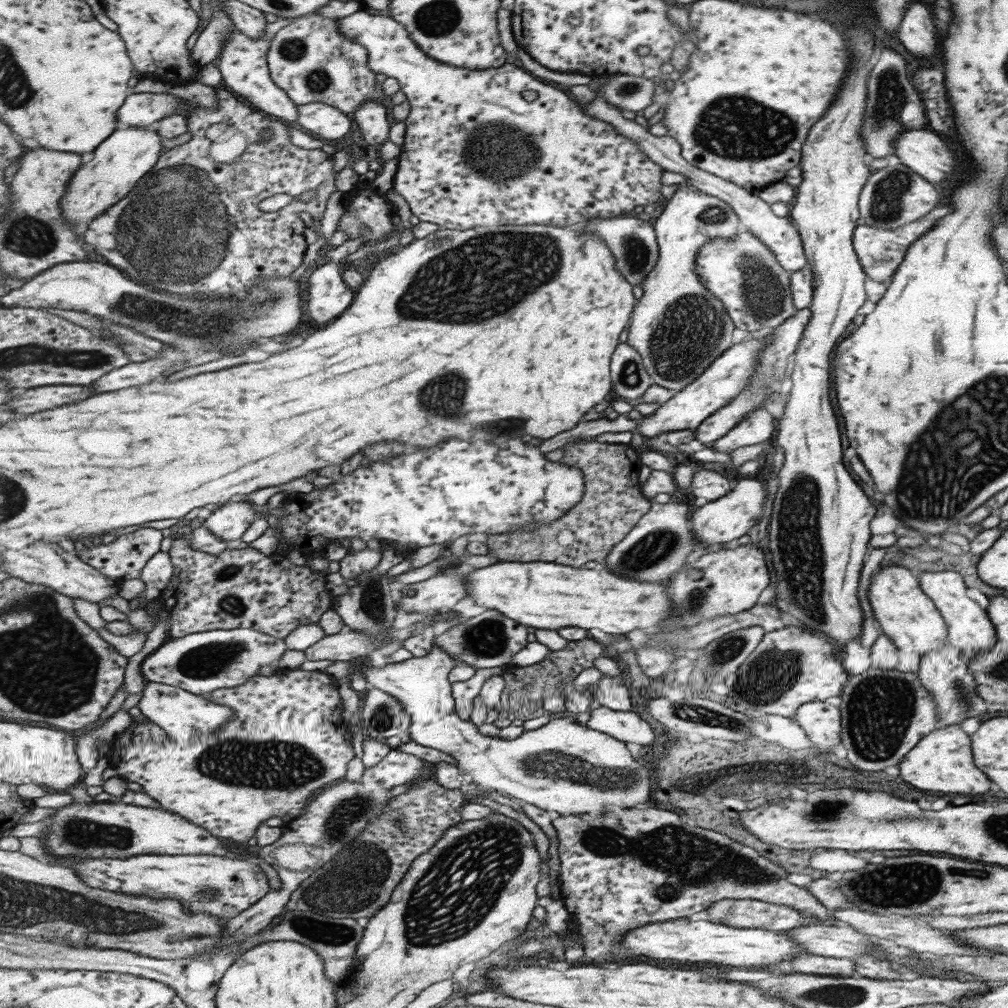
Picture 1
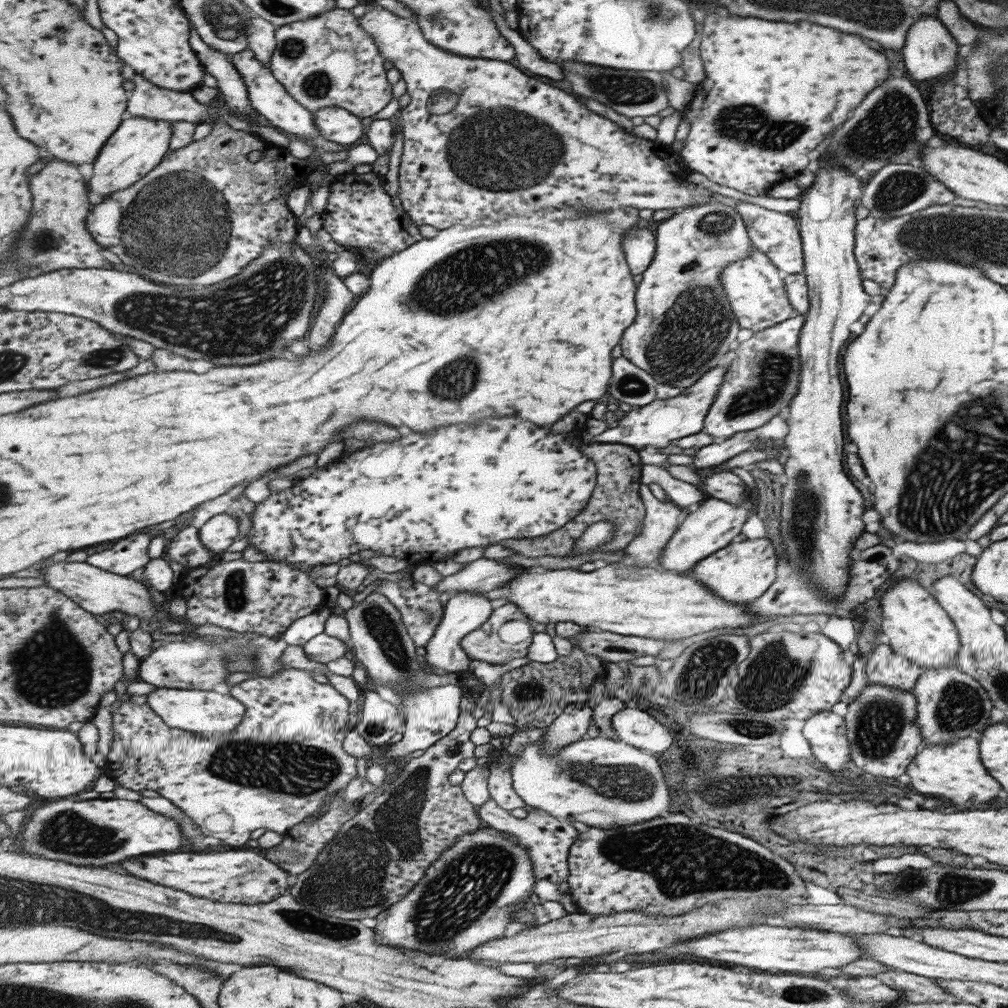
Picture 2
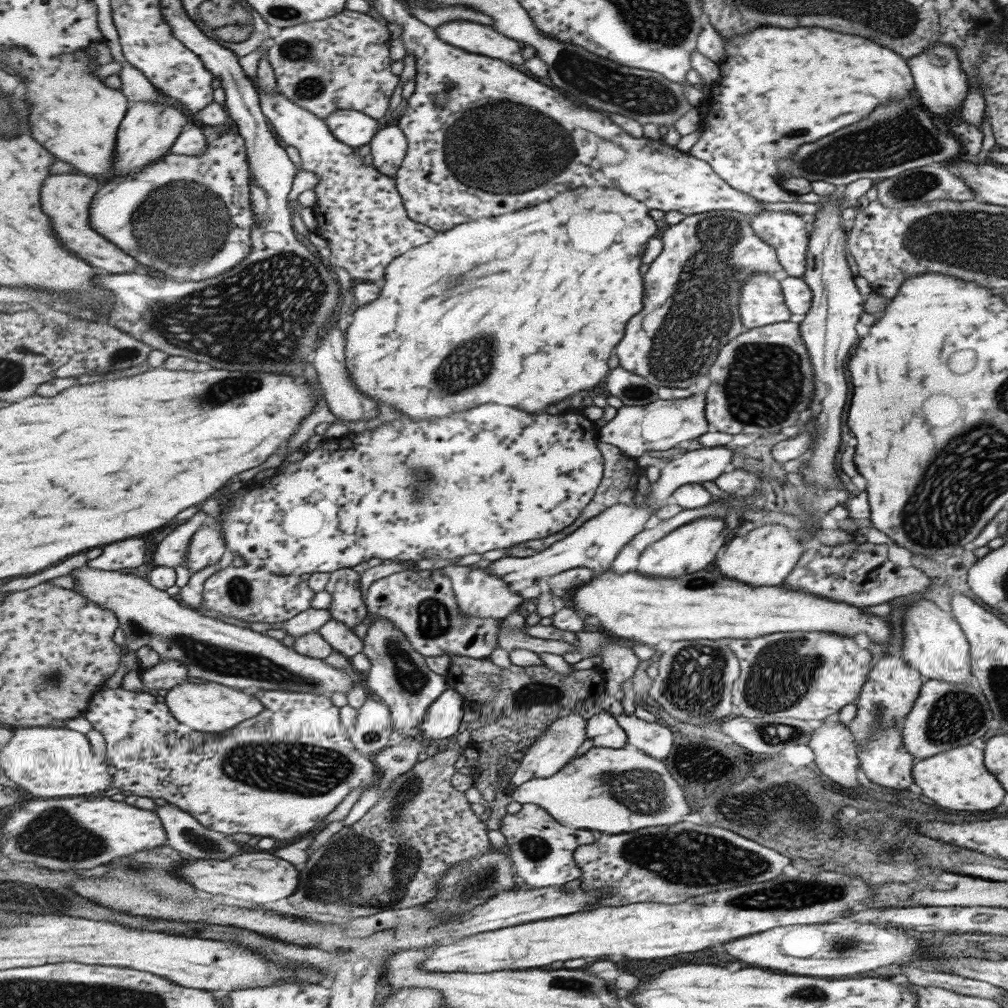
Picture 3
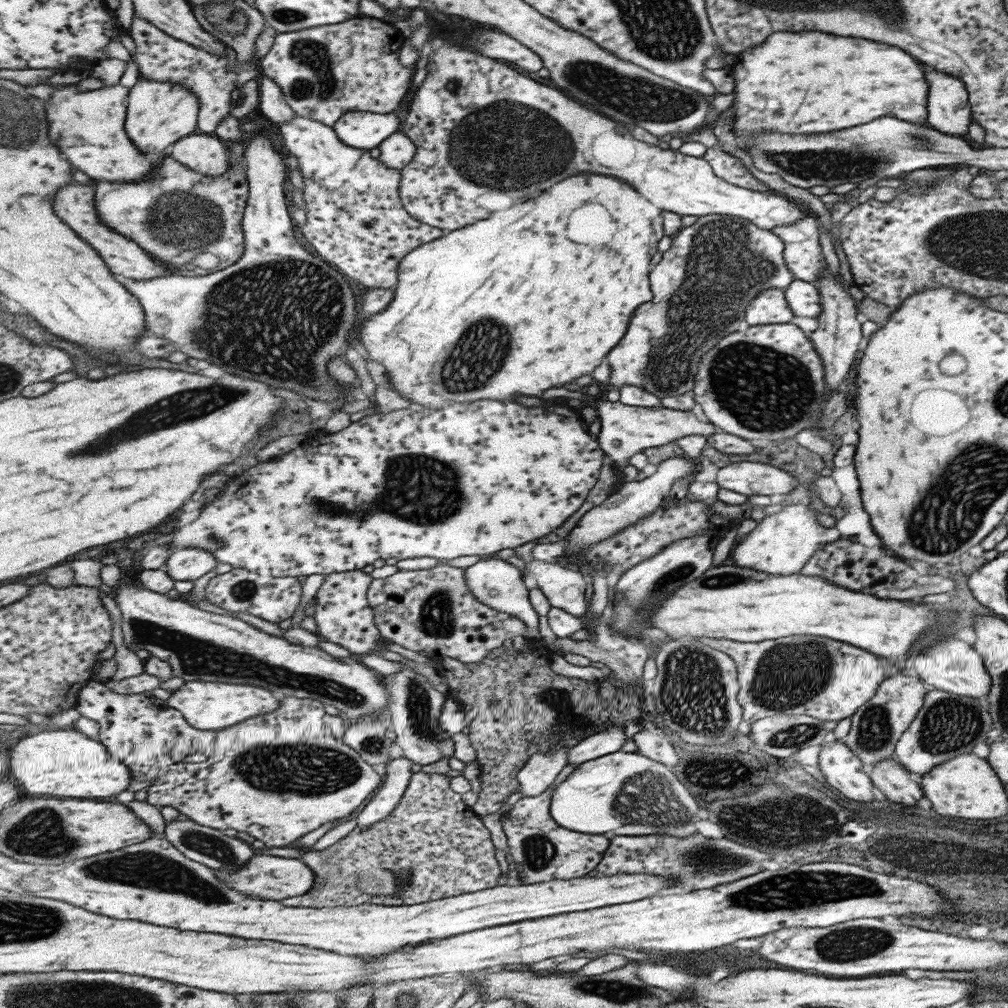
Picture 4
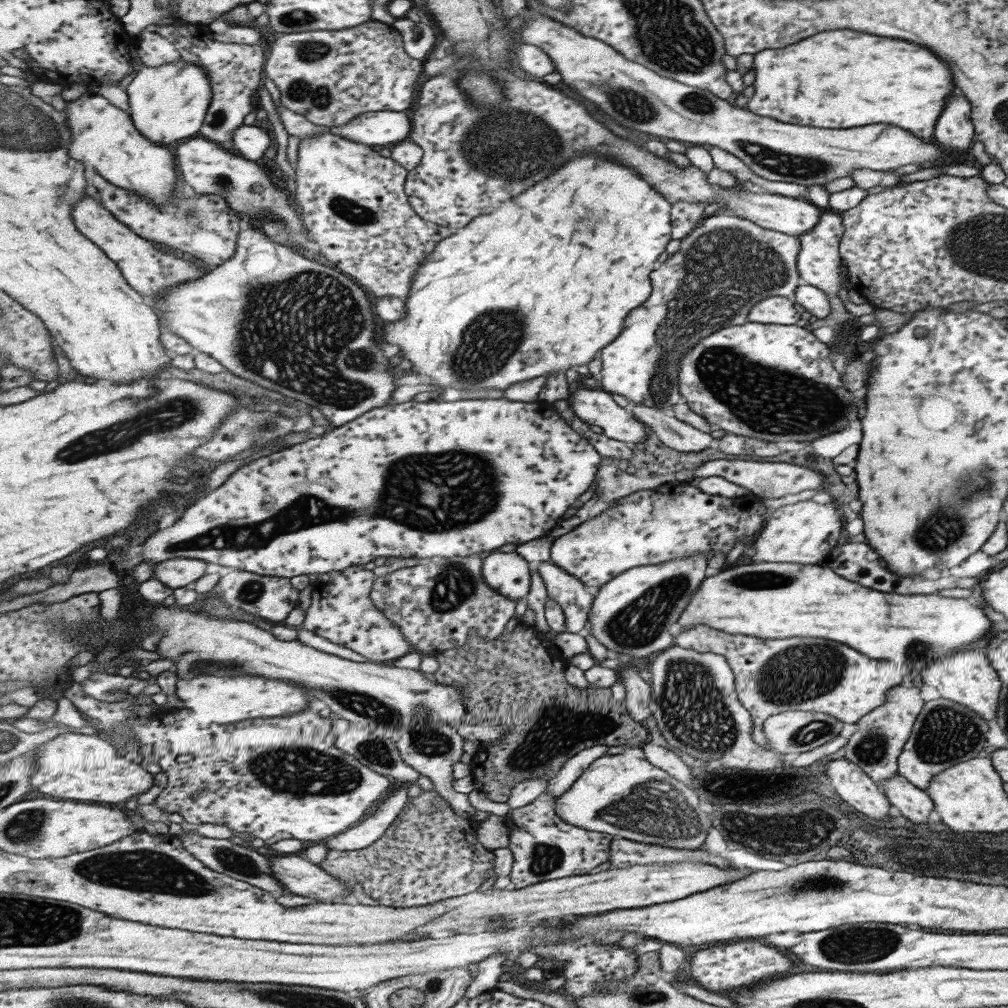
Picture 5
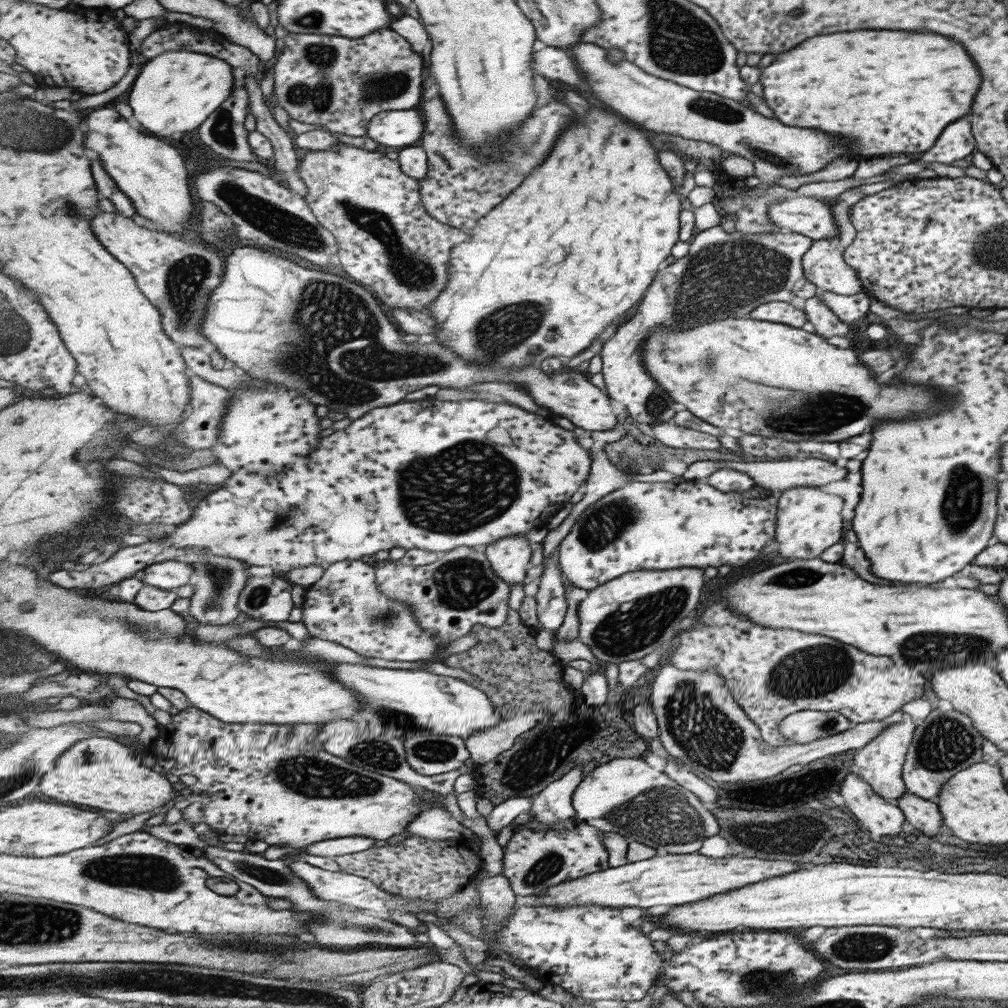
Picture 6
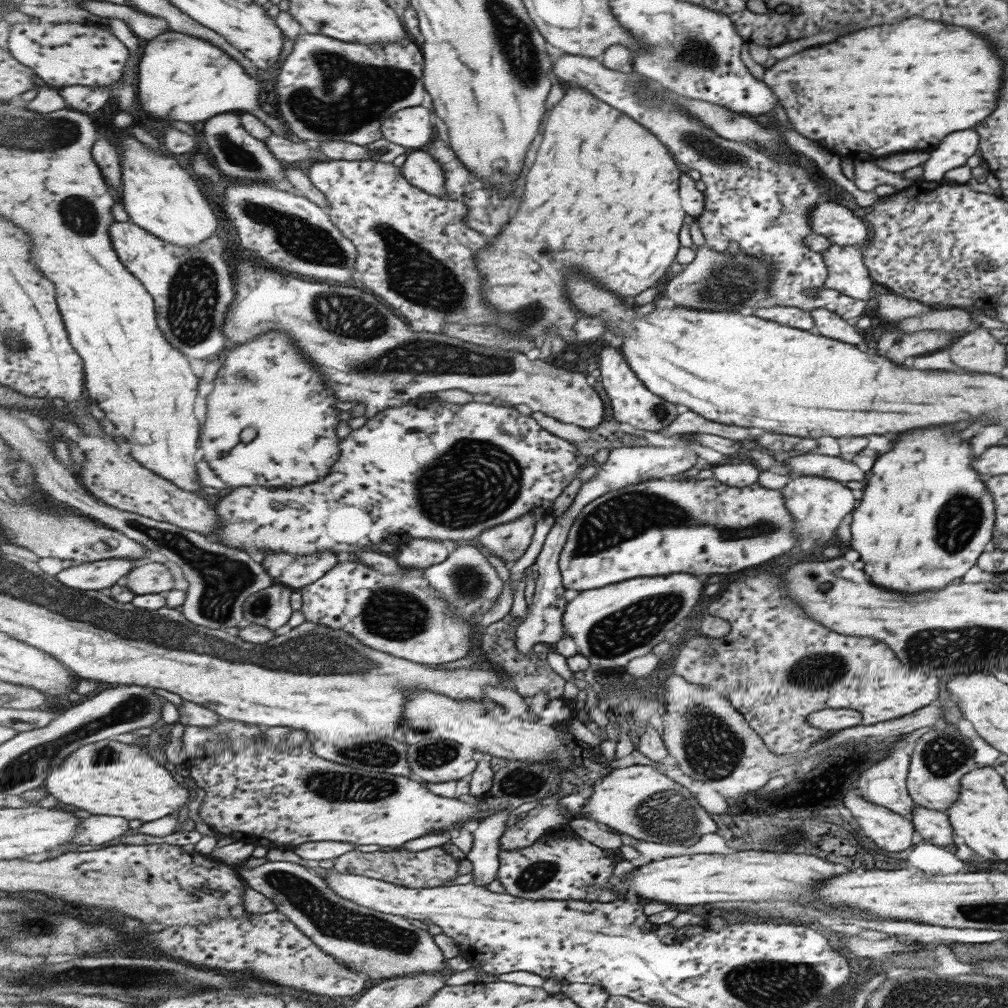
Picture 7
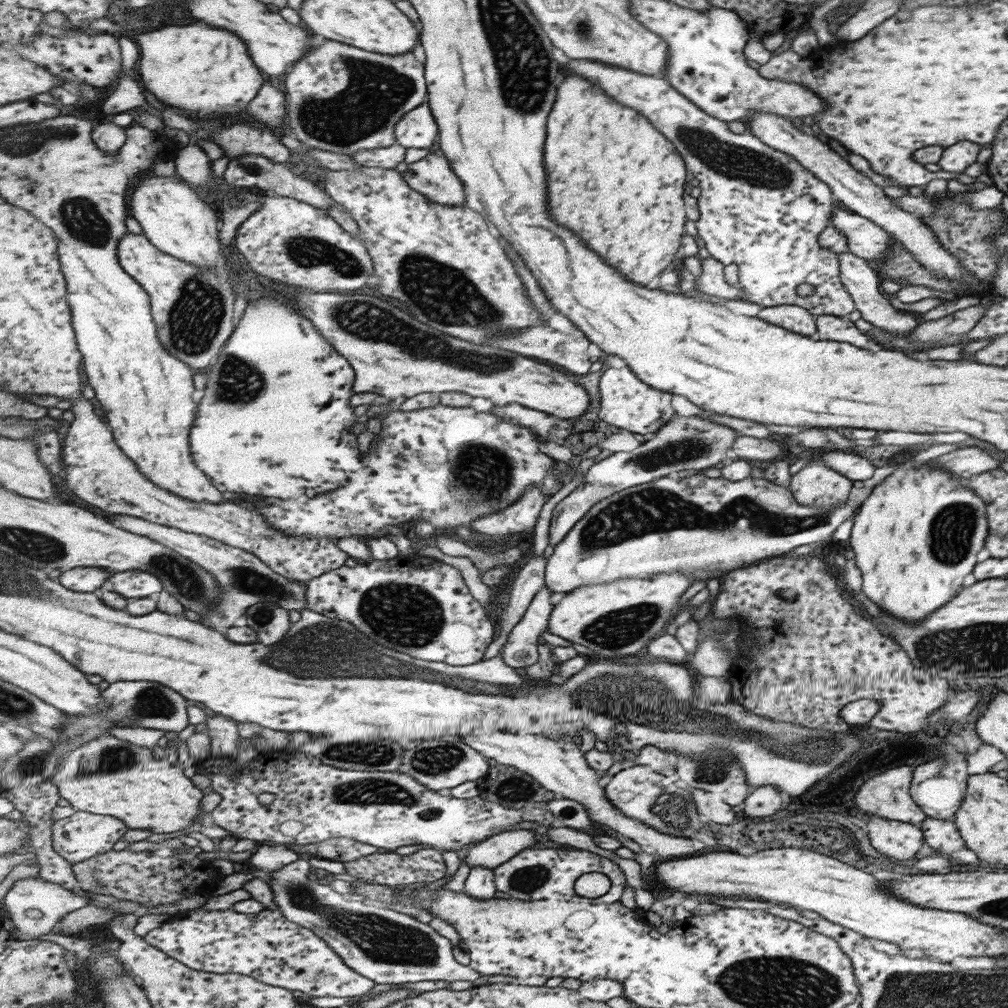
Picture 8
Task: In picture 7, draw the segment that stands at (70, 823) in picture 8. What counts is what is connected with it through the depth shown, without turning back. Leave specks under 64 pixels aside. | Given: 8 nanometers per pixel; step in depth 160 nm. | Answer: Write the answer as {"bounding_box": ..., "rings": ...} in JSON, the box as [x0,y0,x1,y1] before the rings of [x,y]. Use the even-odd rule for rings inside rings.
{"bounding_box":[73,815,129,846],"rings":[[[90,815],[82,818],[78,835],[73,843],[81,846],[99,846],[123,836],[129,830],[129,822],[123,817]]]}

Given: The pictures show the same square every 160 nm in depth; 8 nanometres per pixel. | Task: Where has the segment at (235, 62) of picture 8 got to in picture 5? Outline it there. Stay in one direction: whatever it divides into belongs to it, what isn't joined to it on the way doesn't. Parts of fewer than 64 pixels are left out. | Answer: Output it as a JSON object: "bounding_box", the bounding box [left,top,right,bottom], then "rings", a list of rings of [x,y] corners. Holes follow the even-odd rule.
{"bounding_box":[124,63,213,146],"rings":[[[167,63],[153,68],[140,66],[135,79],[124,90],[131,120],[141,134],[165,146],[183,138],[194,138],[204,127],[205,117],[211,108],[213,82],[203,67],[189,63]]]}

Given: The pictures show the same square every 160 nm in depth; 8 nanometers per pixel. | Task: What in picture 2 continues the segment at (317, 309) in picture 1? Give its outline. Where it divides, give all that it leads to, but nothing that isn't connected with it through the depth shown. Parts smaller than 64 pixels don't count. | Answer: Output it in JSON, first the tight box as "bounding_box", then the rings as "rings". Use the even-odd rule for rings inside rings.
{"bounding_box":[309,268,357,350],"rings":[[[325,268],[324,282],[325,304],[315,316],[313,328],[309,332],[309,346],[313,350],[323,350],[325,346],[329,346],[337,326],[357,301],[354,292],[345,284],[344,277],[337,276],[334,269]]]}

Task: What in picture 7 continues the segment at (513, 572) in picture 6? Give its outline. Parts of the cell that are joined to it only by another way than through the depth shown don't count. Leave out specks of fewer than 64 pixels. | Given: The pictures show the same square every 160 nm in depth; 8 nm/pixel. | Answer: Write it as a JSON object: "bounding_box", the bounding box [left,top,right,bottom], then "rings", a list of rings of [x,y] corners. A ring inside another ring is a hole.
{"bounding_box":[479,512,539,569],"rings":[[[530,512],[513,522],[494,526],[482,532],[479,541],[510,569],[531,547],[539,517]]]}

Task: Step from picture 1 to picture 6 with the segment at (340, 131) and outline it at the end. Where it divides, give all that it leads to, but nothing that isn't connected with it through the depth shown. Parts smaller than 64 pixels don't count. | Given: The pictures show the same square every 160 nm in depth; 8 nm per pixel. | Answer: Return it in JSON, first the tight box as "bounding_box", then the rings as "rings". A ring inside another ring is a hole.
{"bounding_box":[369,110,425,147],"rings":[[[417,110],[385,111],[369,124],[369,137],[385,146],[410,147],[424,136],[425,122]]]}

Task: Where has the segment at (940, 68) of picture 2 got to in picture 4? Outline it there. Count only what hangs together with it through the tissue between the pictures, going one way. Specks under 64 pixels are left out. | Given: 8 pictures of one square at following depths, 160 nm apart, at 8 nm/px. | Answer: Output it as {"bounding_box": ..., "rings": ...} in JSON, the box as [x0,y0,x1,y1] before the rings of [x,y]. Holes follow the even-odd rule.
{"bounding_box":[925,70,971,138],"rings":[[[937,70],[925,72],[927,92],[927,122],[933,130],[949,136],[966,138],[971,124],[970,106],[959,78]]]}

